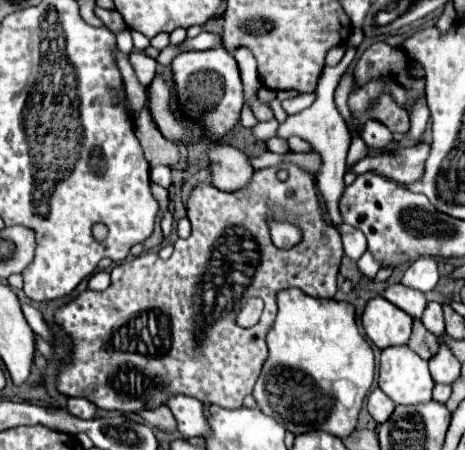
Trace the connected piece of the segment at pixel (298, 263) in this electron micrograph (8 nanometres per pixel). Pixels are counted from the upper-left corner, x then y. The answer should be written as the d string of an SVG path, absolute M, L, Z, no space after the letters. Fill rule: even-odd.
M282 165L282 169L288 171L286 181L278 179L278 167L258 169L252 181L234 193L220 191L214 185L198 185L186 201L192 235L174 243L174 253L168 261L162 261L158 253L146 251L132 261L116 265L108 289L86 289L74 301L60 307L54 317L72 337L74 353L72 363L64 365L58 375L58 391L68 397L86 397L100 409L120 413L162 407L172 395L188 395L204 405L220 405L224 409L240 407L244 397L252 393L268 357L266 333L276 319L278 291L298 287L312 297L334 297L336 277L344 255L336 227L326 223L322 217L314 175L296 165ZM268 215L292 219L292 223L302 227L302 241L296 243L296 247L278 249L268 231ZM250 297L264 299L264 313L260 323L244 329L236 323L236 315L240 311L240 301L248 301ZM158 315L170 319L170 349L168 327L148 327L148 323L156 321Z

